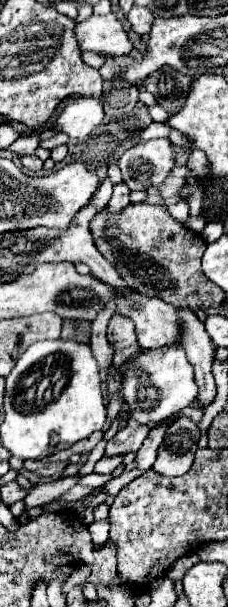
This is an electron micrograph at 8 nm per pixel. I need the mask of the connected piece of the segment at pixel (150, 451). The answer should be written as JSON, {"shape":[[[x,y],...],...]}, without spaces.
{"shape":[[[171,417],[165,419],[165,421],[161,421],[161,423],[157,423],[157,425],[151,429],[149,437],[145,439],[145,443],[141,445],[141,449],[137,451],[137,457],[135,457],[137,469],[147,471],[147,469],[153,467],[153,463],[155,463],[155,459],[157,459],[157,449],[159,449],[159,445],[161,445],[165,433],[167,433],[169,423],[171,423]]]}

